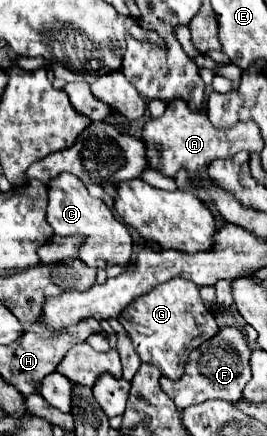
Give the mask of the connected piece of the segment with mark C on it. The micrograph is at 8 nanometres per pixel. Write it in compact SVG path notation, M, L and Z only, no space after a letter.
M57 175L47 185L49 205L47 205L47 223L53 227L55 235L83 235L79 247L79 259L87 267L107 269L111 265L129 265L133 239L125 223L121 223L113 211L97 197L91 197L81 179L75 175Z

